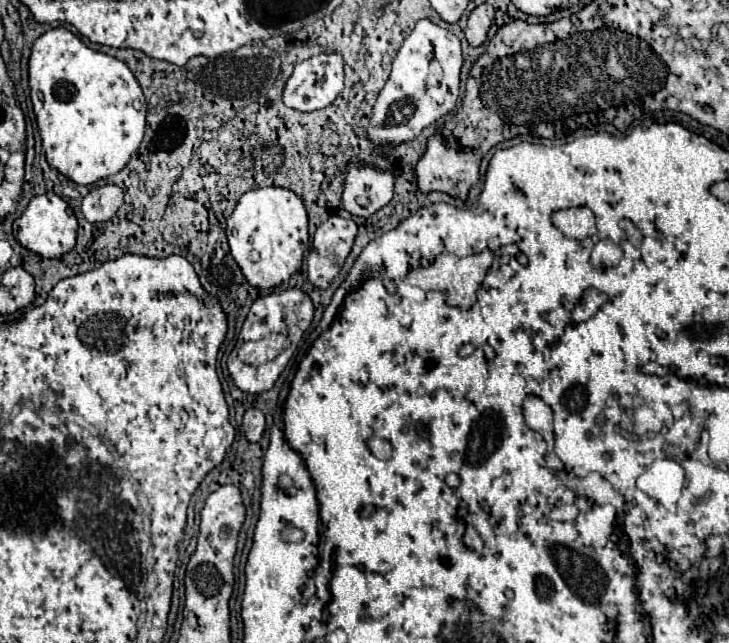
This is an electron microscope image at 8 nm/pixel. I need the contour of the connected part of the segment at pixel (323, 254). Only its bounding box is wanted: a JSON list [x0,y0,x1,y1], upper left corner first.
[308,216,358,288]

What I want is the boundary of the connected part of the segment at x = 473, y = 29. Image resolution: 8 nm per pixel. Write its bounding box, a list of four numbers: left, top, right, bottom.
[466,4,494,46]

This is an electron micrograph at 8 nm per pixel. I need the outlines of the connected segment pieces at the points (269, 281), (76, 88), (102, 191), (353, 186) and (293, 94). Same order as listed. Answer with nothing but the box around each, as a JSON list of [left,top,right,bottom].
[[228,188,310,290],[28,26,148,186],[80,184,124,222],[342,162,394,216],[284,52,344,112]]

